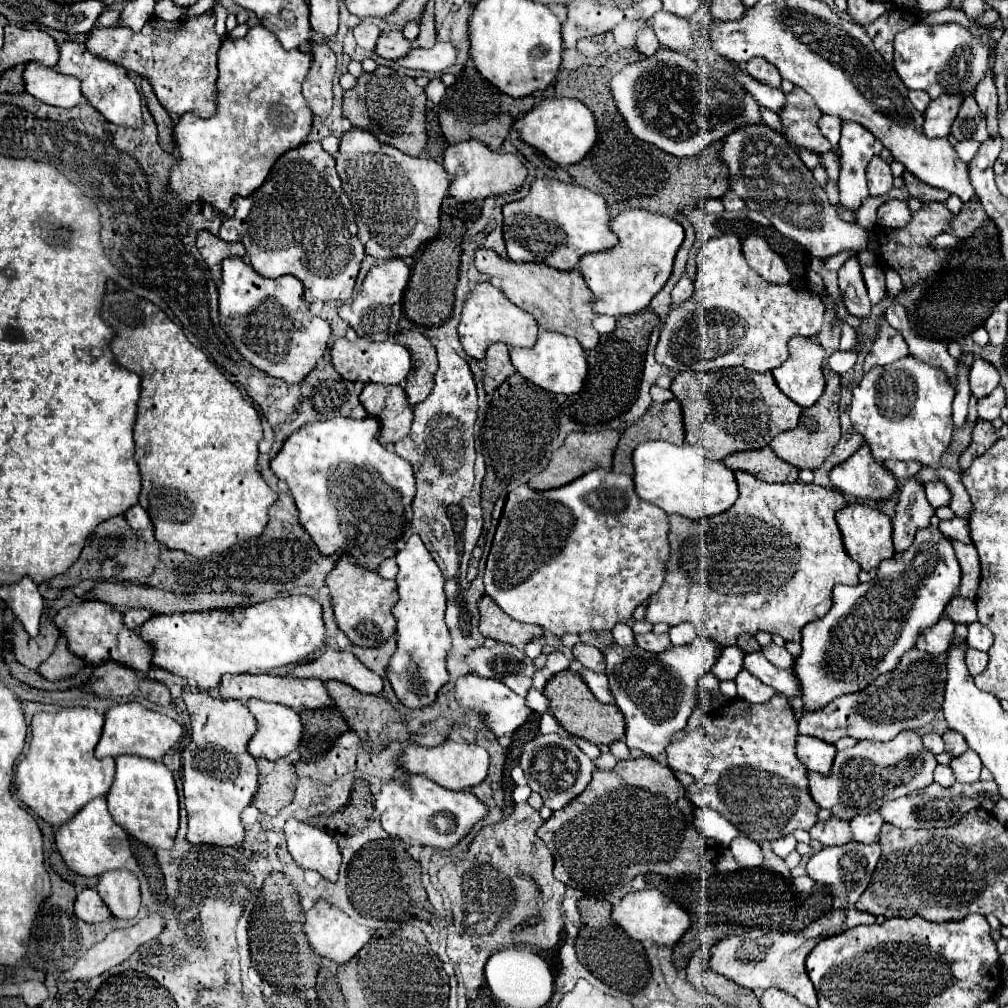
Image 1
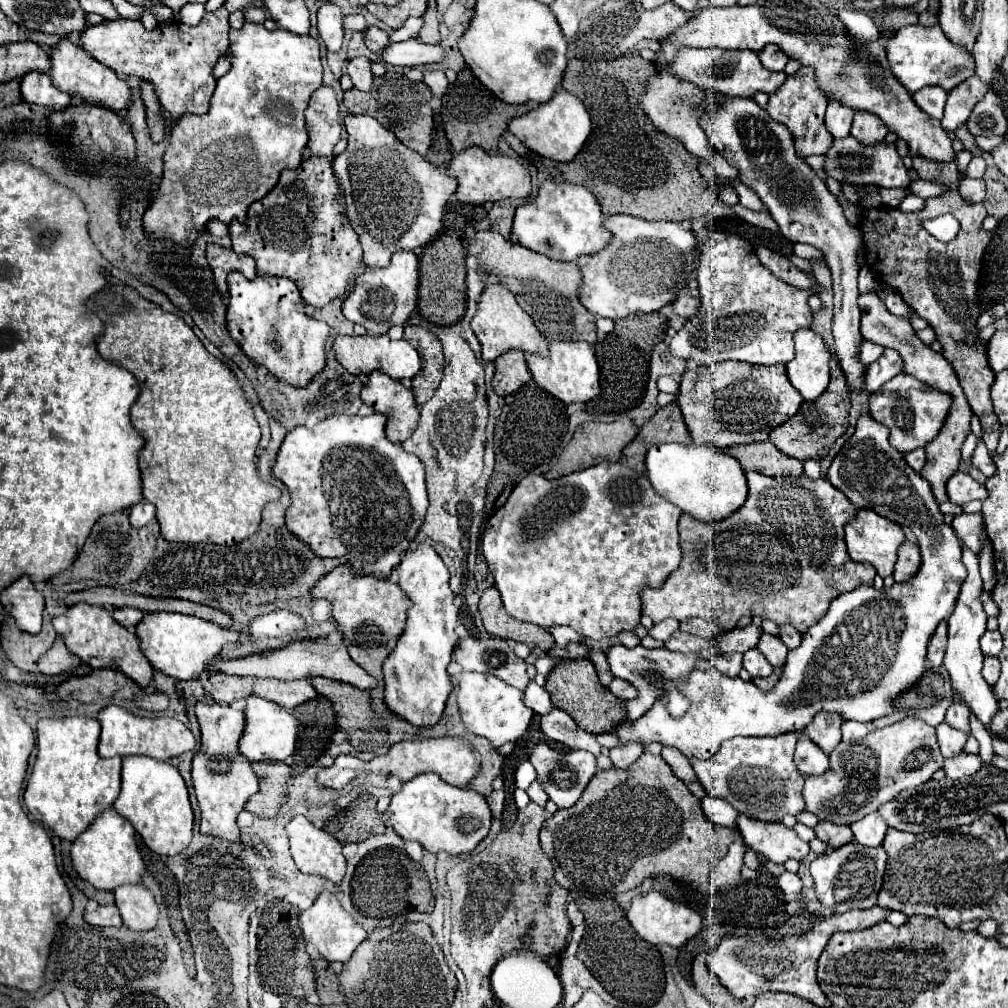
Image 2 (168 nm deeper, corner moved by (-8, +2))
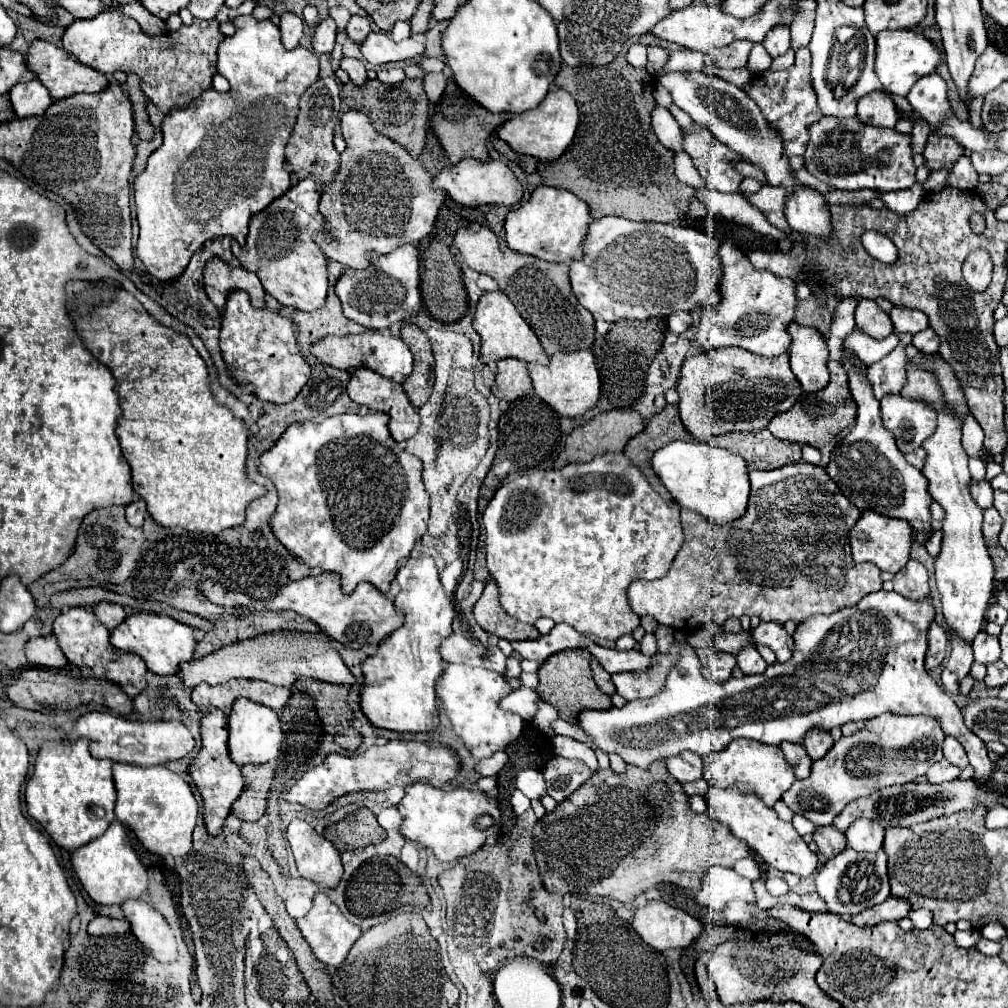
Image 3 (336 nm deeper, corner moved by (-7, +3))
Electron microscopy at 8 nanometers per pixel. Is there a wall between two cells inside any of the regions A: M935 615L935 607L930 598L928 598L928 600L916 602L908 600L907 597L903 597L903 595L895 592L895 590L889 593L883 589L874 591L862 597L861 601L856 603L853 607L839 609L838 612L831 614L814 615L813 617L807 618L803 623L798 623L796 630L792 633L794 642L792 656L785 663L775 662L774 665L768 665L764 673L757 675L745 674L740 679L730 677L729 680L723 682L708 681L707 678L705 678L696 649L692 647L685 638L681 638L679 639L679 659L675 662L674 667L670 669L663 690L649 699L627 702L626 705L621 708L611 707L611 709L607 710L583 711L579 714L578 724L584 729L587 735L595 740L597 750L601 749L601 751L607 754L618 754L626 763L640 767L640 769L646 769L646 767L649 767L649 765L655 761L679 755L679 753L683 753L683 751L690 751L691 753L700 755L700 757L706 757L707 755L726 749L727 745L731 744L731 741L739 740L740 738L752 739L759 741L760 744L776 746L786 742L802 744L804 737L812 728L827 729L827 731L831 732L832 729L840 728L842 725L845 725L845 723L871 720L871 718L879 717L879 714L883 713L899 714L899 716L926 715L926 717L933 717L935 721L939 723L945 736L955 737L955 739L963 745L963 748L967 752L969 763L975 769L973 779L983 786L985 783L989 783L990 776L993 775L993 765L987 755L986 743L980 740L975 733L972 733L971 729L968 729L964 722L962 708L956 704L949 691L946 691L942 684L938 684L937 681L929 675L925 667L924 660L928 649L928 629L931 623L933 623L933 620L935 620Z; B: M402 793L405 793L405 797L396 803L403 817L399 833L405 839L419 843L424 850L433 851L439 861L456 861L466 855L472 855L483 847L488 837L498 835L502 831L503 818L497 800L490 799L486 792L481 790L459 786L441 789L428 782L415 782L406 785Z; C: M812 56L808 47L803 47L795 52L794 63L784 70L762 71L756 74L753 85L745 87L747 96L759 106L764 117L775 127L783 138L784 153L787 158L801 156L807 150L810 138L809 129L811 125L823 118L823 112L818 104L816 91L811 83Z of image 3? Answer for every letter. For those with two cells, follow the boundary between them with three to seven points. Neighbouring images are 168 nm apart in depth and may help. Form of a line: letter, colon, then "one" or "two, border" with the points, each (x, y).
A: one
B: one
C: one

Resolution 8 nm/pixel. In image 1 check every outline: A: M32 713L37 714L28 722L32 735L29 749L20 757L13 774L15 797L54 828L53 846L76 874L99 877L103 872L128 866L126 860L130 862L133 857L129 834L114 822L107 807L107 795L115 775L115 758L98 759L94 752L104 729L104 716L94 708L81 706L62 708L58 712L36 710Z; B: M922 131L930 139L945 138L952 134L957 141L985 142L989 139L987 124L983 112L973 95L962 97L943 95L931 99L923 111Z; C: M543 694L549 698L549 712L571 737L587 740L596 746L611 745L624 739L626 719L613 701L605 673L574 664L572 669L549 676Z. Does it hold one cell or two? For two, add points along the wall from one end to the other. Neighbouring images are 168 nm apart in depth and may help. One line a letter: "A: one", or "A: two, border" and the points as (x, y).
A: two, border (106, 797), (98, 795), (92, 798), (64, 823), (61, 823), (54, 829)
B: two, border (963, 97), (957, 114), (951, 123), (951, 133)
C: two, border (571, 670), (600, 701), (613, 703)

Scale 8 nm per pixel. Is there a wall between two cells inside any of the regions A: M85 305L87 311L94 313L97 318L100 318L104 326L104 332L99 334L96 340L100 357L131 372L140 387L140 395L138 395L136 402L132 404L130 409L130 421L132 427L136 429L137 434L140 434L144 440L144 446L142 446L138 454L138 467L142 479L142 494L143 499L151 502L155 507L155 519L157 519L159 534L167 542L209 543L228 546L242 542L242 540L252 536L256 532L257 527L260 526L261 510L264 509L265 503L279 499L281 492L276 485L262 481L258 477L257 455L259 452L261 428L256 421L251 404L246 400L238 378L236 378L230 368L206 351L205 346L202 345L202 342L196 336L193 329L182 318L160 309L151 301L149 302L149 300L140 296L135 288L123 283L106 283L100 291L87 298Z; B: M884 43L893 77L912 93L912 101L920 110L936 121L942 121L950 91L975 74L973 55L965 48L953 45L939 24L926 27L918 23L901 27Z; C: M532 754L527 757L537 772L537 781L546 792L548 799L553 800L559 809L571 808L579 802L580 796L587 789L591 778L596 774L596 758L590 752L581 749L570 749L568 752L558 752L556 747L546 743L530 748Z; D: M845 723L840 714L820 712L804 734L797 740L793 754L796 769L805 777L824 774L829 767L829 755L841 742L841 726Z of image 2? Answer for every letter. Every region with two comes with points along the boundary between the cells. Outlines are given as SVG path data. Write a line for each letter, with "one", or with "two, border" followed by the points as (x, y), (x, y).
A: one
B: two, border (949, 92), (936, 84), (925, 85), (912, 93)
C: one
D: two, border (803, 734), (816, 744), (828, 755)

